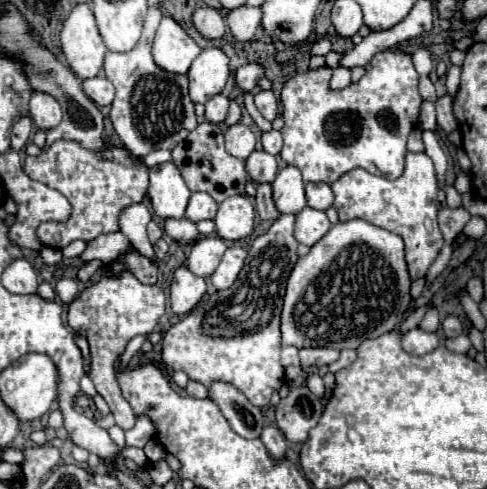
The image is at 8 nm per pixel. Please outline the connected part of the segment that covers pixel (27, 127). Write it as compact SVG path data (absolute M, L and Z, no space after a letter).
M23 116L23 118L19 118L19 120L13 124L11 146L13 146L15 150L21 150L21 148L27 144L29 134L31 134L31 118L29 118L29 116Z

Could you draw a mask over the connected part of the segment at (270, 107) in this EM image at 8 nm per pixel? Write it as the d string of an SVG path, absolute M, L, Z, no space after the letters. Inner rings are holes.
M259 90L255 94L255 106L263 114L263 118L267 118L269 122L275 120L275 116L277 116L277 98L275 98L273 90Z

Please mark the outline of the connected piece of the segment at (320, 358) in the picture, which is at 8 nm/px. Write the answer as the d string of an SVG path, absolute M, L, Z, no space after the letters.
M301 348L299 350L301 366L303 368L319 368L319 366L329 366L339 358L339 350L333 348Z

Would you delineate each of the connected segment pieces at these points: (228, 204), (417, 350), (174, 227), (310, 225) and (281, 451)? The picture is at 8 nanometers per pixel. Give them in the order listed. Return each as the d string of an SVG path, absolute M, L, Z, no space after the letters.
M231 196L219 204L215 232L223 240L241 240L253 232L255 208L247 196Z
M415 328L415 330L409 330L403 336L401 344L403 344L403 350L407 354L423 356L427 352L433 352L439 346L439 338L437 338L437 334L429 334L429 332L423 332L423 330Z
M169 218L169 220L163 222L163 228L165 228L165 232L167 232L175 242L179 242L181 246L193 244L193 242L199 238L197 226L195 226L191 220L187 220L187 218L179 218L179 220Z
M303 208L297 214L297 222L295 222L295 238L305 244L305 246L313 246L317 240L321 240L327 230L331 228L331 222L327 220L325 212L315 210L315 208Z
M267 426L263 428L259 440L265 444L267 452L271 458L285 458L285 452L287 452L287 440L283 436L283 432L279 432L277 426Z

